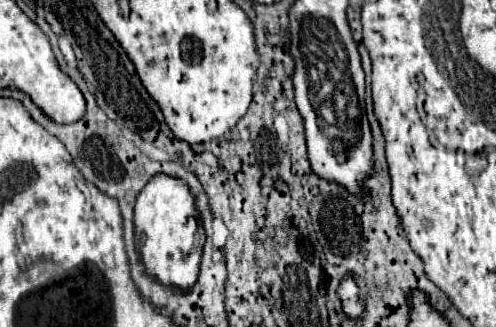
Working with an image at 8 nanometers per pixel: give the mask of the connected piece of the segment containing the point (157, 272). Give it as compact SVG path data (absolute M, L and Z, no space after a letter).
M155 175L139 193L133 213L135 245L145 273L161 285L175 285L175 289L191 289L199 275L199 259L205 243L205 231L197 221L195 201L183 181Z

